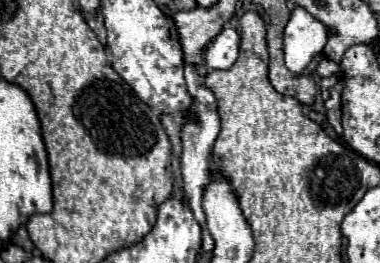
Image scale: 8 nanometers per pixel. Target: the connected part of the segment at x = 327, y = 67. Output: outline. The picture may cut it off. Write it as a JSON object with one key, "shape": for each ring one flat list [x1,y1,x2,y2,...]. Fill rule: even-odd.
{"shape":[[322,56,322,60,318,62,318,66,316,66,316,70,312,74,324,78,324,76,332,76,332,74,338,74,338,72,340,72,338,70,338,64,336,62,330,62,326,56]]}

